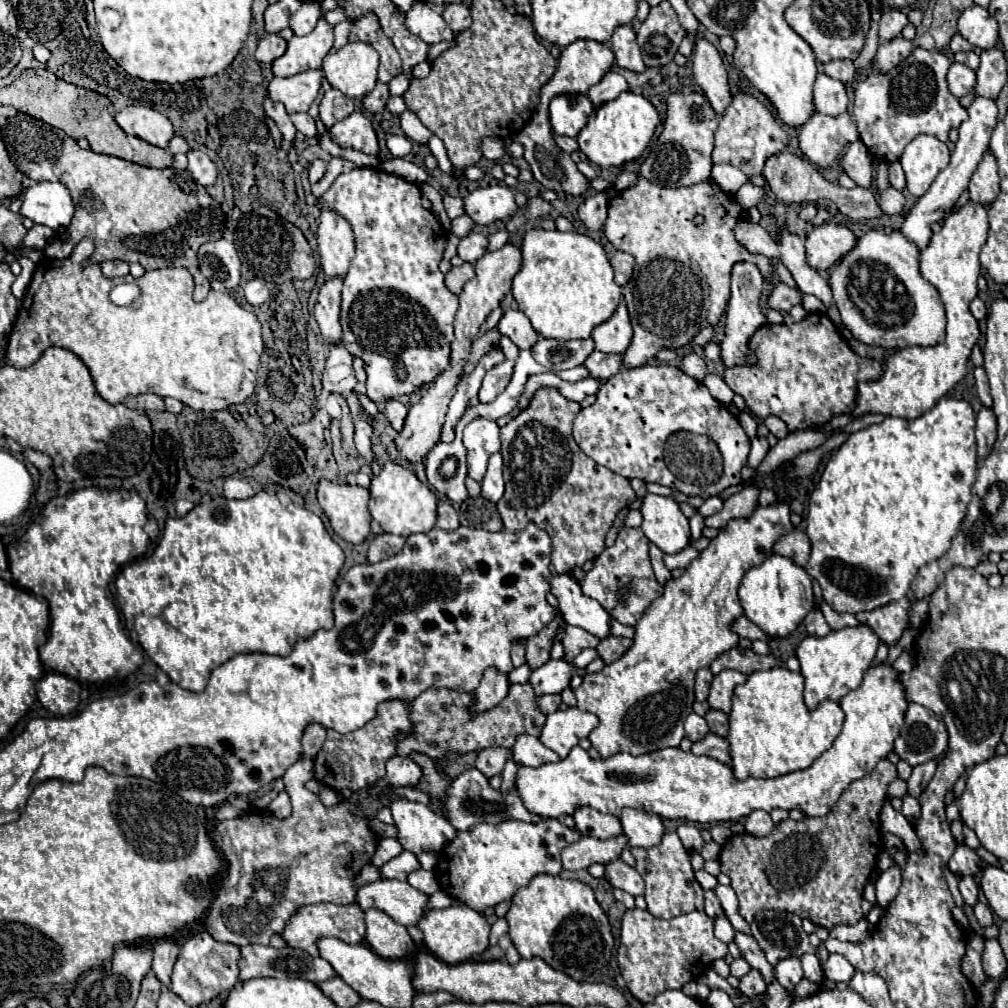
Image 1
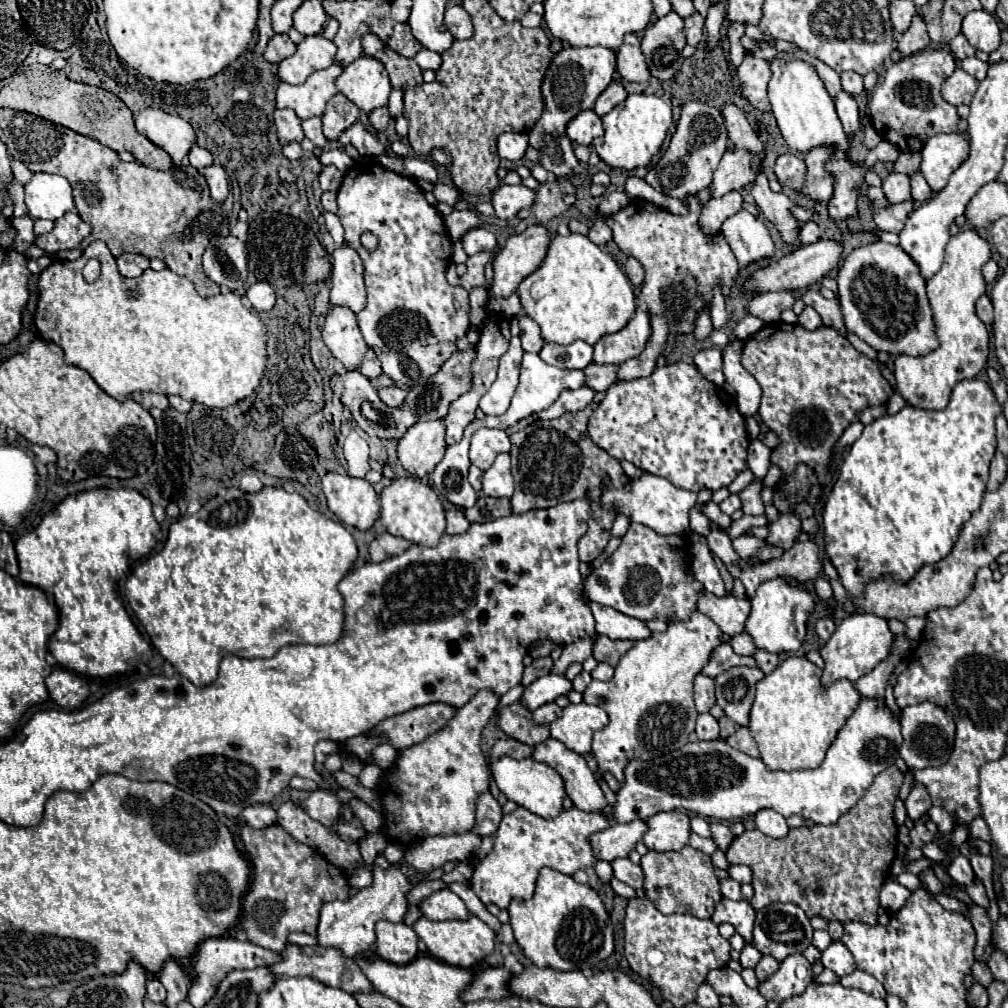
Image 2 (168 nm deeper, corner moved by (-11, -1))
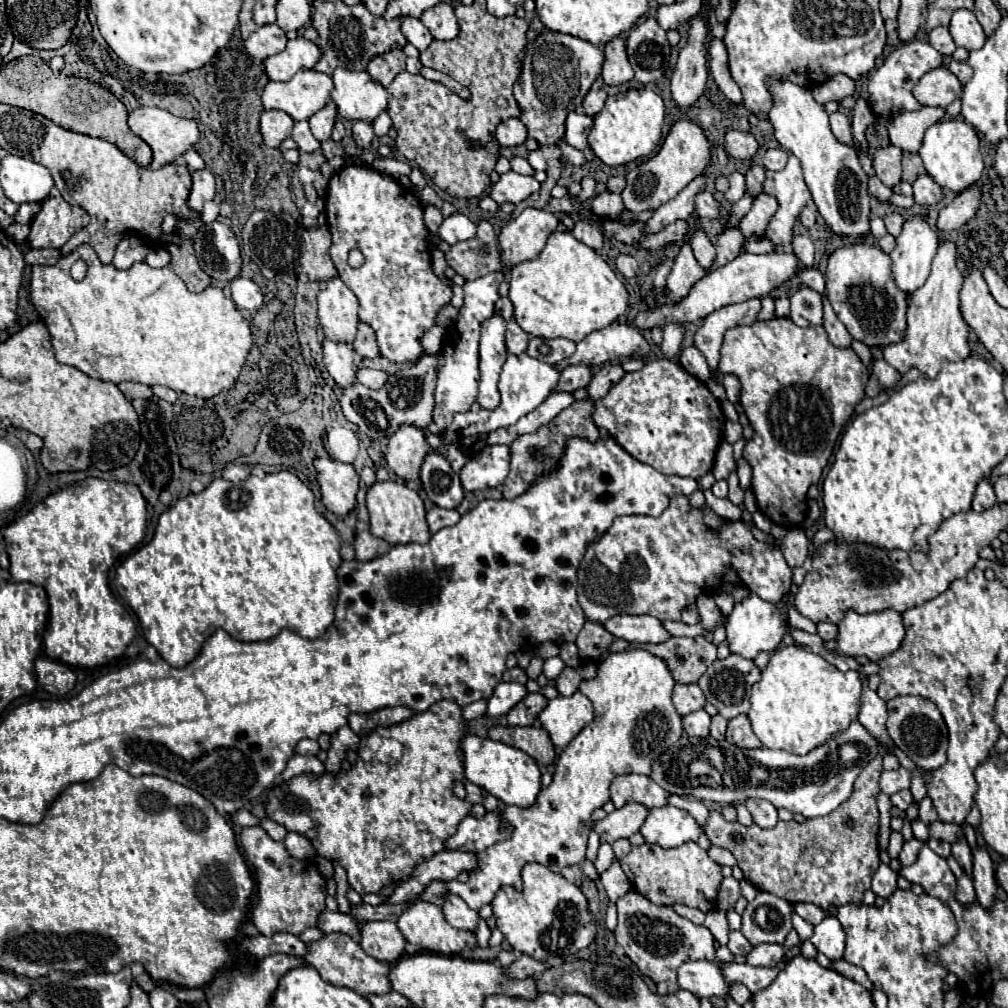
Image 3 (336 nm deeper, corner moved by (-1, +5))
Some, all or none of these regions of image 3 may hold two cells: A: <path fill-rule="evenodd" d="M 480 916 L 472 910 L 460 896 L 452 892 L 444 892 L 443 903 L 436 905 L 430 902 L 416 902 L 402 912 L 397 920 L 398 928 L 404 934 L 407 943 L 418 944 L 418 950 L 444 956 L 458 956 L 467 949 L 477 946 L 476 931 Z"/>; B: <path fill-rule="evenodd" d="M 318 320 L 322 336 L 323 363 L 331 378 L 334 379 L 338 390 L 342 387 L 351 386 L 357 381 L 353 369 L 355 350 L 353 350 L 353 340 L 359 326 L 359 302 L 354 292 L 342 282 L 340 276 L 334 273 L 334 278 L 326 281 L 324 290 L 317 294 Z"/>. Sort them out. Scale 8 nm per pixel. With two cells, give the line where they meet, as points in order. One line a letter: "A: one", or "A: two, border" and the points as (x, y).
A: two, border (441, 905), (440, 908), (443, 916), (449, 923), (459, 929), (471, 929), (473, 931)
B: two, border (322, 338), (348, 341), (351, 344)

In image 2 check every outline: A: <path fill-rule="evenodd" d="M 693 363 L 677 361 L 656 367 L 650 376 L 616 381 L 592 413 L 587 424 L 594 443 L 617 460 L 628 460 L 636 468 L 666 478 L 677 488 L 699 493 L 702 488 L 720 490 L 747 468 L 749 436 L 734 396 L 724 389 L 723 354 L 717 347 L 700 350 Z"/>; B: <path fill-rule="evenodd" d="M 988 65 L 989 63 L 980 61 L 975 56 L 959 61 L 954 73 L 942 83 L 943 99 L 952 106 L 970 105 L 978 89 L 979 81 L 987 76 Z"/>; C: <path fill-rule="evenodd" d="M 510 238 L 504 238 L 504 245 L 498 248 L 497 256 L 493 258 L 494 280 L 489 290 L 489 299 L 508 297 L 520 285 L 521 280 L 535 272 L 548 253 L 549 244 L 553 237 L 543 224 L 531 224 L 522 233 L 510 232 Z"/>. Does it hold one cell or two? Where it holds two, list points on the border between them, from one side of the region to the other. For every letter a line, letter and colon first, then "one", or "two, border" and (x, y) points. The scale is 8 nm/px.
A: two, border (692, 364), (708, 380), (723, 387)
B: two, border (958, 67), (961, 67), (978, 81)
C: one

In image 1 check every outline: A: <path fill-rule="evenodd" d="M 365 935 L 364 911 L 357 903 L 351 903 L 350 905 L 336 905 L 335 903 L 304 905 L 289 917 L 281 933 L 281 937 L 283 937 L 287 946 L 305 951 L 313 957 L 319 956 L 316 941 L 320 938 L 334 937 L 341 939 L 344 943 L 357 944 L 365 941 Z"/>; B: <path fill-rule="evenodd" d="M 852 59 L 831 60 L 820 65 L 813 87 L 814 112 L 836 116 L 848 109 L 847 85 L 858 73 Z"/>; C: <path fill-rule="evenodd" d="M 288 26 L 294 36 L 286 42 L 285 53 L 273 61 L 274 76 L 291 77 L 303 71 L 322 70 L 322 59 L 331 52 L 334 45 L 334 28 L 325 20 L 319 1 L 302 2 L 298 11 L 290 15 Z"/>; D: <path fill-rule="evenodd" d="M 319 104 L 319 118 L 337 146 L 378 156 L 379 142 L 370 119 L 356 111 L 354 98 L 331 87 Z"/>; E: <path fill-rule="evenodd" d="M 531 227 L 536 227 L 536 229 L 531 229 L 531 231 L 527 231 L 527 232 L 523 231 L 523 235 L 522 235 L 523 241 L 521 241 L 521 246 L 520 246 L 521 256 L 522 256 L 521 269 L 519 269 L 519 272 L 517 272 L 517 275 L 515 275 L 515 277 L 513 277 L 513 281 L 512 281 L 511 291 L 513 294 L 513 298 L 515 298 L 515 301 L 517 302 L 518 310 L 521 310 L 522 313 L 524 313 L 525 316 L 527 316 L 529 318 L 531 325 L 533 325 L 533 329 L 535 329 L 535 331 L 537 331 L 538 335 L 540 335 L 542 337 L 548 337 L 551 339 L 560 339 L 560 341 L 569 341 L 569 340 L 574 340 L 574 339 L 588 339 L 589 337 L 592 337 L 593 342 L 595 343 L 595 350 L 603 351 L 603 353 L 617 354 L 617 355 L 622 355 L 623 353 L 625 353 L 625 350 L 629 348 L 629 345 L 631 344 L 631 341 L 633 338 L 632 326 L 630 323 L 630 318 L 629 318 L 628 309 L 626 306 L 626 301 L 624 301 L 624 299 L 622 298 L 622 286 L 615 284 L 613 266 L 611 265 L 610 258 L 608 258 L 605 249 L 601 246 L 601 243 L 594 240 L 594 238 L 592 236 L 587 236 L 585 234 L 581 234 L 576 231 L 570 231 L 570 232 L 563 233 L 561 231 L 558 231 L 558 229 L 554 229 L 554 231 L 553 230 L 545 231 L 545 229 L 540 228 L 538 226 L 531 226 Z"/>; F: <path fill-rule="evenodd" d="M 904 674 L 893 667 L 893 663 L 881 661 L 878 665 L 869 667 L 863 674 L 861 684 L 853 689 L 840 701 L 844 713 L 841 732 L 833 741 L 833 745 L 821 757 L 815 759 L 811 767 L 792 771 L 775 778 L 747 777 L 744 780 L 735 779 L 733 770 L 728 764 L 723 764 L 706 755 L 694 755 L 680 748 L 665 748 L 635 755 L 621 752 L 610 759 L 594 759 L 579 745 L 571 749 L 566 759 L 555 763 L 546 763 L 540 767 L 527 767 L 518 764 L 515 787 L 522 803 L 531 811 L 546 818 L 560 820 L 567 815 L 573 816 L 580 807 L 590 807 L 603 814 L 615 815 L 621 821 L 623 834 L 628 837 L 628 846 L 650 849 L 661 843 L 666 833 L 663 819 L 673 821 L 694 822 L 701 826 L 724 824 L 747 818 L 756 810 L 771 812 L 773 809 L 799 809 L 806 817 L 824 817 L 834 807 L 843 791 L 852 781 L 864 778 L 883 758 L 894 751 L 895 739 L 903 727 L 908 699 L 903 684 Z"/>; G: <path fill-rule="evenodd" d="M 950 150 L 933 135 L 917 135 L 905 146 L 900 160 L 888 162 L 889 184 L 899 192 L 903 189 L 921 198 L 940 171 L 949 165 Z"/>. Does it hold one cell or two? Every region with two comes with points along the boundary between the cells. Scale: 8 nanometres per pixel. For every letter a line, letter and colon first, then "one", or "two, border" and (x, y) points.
A: one
B: two, border (820, 67), (830, 77), (836, 78), (846, 85)
C: two, border (322, 15), (307, 34), (294, 35)
D: two, border (355, 111), (337, 120), (328, 129)
E: two, border (623, 299), (612, 313), (592, 330), (591, 336)
F: two, border (618, 817), (626, 806), (631, 806), (647, 812), (653, 812), (662, 820)
G: two, border (900, 160), (903, 174), (906, 188)

